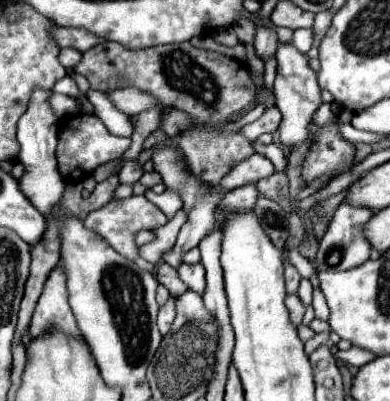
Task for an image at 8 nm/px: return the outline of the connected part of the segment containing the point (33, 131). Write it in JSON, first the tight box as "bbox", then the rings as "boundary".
{"bbox":[18,88,64,216],"boundary":[[[34,88],[30,104],[26,114],[18,122],[18,142],[22,146],[20,150],[20,162],[26,166],[24,176],[18,180],[20,190],[26,194],[26,198],[44,214],[50,216],[52,208],[60,202],[64,192],[64,176],[58,170],[56,162],[56,144],[58,144],[58,118],[52,112],[50,106],[50,94],[52,90],[46,88]]]}

